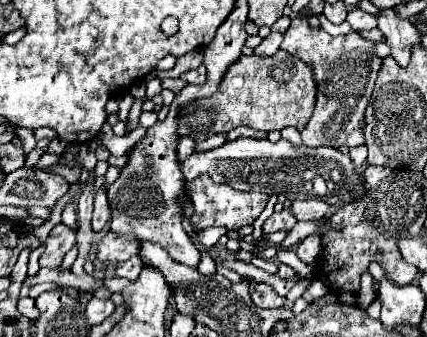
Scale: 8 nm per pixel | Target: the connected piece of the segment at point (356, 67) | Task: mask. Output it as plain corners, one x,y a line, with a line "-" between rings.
292,18
290,28
284,32
282,46
292,56
304,60
312,66
314,78
318,84
316,110
302,130
304,146
360,146
364,144
362,126
364,126
364,110
368,98
374,88
376,72
382,64
374,50
374,42
364,40
360,34
350,32
346,36
332,38
324,30
314,30
306,18

